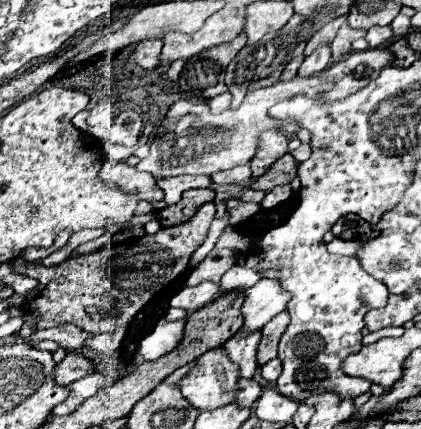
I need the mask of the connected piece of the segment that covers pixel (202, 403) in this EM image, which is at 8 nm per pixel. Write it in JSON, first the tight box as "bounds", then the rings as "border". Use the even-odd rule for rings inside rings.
{"bounds":[178,348,240,410],"border":[[[214,348],[202,354],[196,360],[196,366],[178,382],[182,396],[196,408],[196,410],[214,410],[220,406],[228,406],[236,398],[236,382],[240,380],[240,368],[224,354],[224,348]]]}

